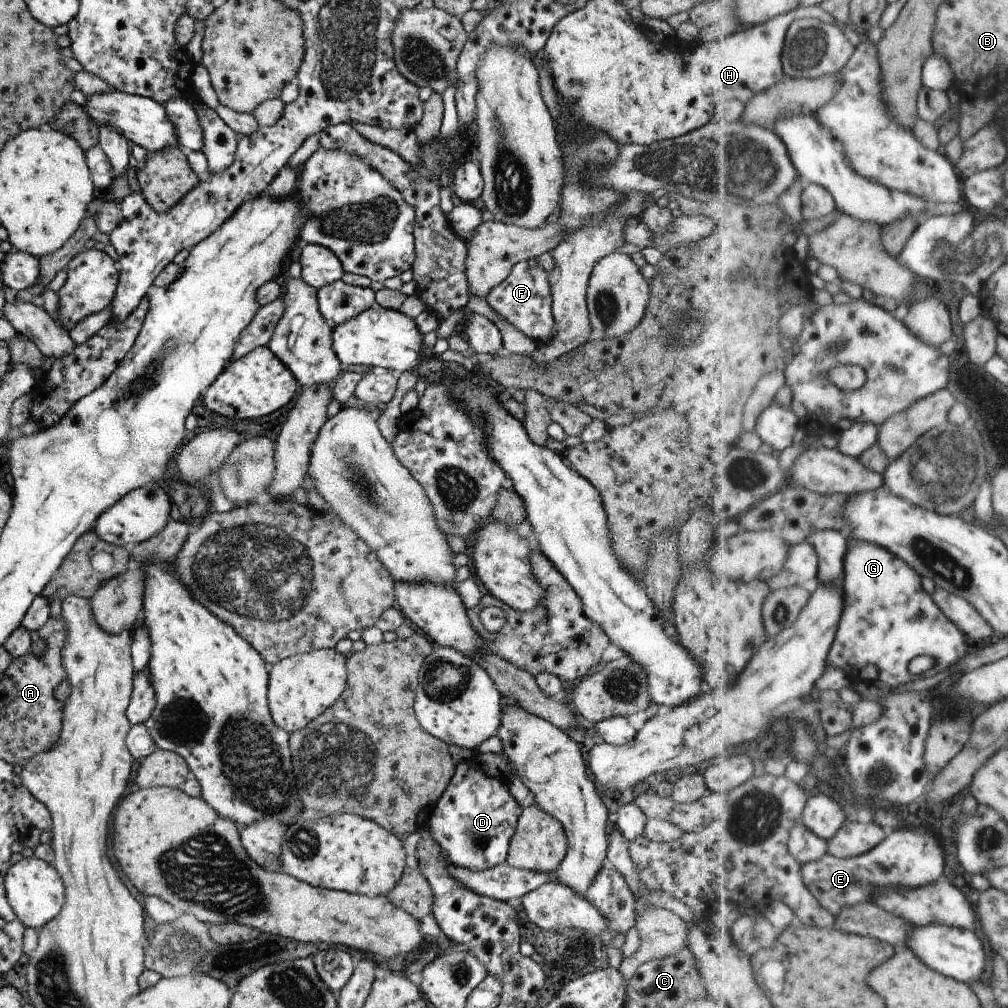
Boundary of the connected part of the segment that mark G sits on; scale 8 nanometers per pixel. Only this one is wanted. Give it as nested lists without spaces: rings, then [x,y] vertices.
[[[848,540],[844,613],[828,660],[847,673],[853,686],[860,682],[903,686],[915,678],[909,672],[913,658],[930,656],[935,662],[933,672],[939,674],[973,650],[968,635],[923,590],[922,576],[908,562],[877,543]]]

